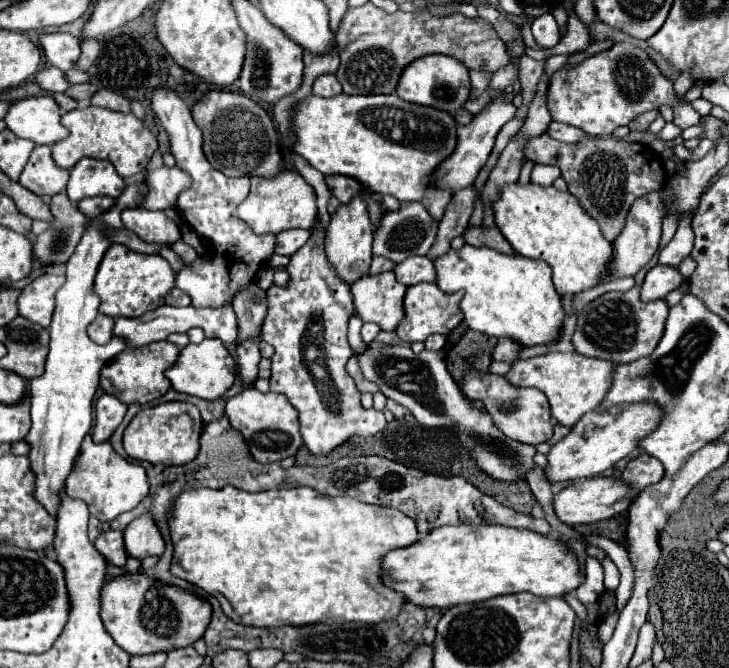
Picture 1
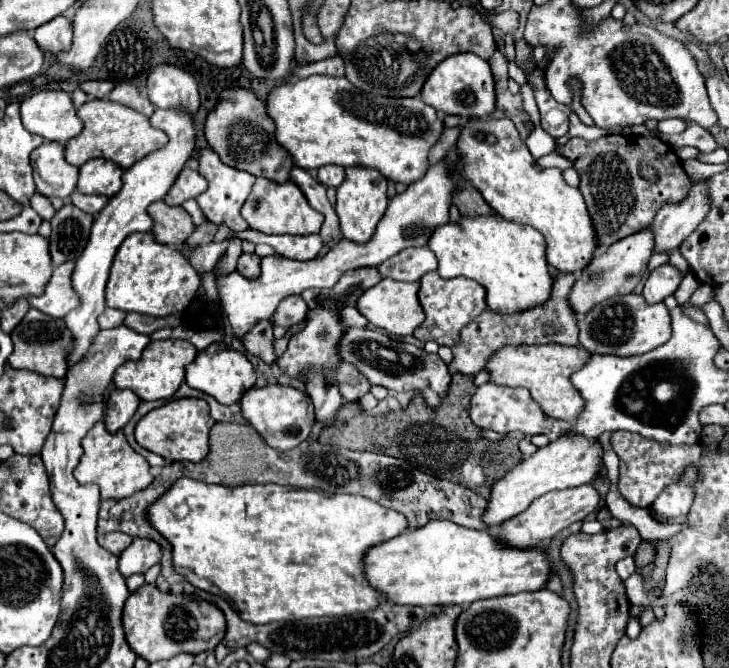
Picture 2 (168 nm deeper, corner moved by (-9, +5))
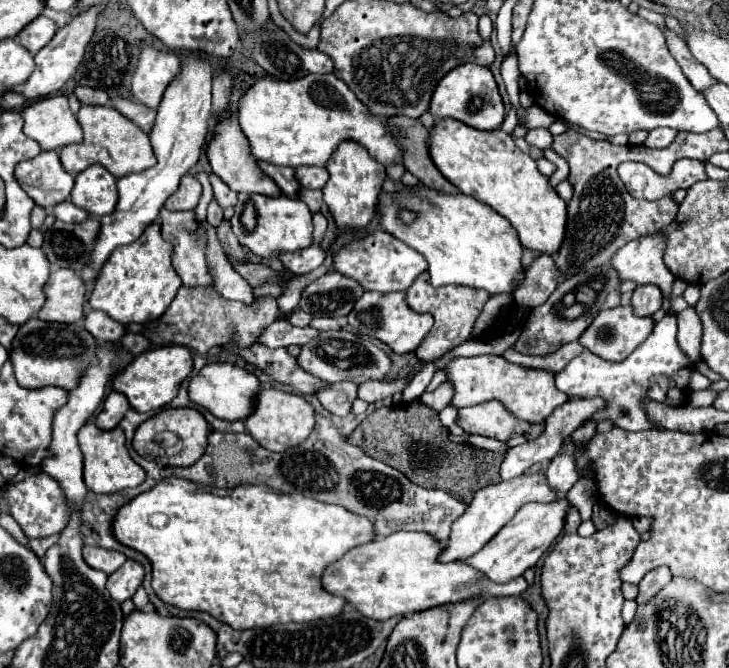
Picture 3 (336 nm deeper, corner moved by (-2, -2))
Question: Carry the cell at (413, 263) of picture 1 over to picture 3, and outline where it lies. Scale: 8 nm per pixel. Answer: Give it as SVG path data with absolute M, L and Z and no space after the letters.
M375 231L373 235L367 235L361 241L347 243L341 251L337 251L333 257L333 267L339 273L359 281L367 291L387 293L387 291L407 291L411 283L423 271L427 271L427 261L421 257L421 253L409 249L409 245L395 239L387 231Z

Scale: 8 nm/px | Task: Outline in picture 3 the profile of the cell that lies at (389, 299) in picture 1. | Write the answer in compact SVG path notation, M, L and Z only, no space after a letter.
M367 291L357 301L353 311L349 313L349 325L353 329L357 329L361 335L369 335L369 337L375 337L375 339L387 343L395 353L415 351L417 345L423 341L423 337L429 333L429 329L433 325L433 317L415 313L405 303L405 295L407 293L375 293L375 291Z

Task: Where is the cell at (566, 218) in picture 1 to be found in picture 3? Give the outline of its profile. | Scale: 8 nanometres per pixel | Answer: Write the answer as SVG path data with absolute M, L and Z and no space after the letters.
M455 119L437 121L431 129L429 153L443 177L461 193L475 197L503 215L517 229L523 247L541 255L557 255L561 241L565 241L567 201L557 195L549 177L537 171L535 161L523 153L513 143L513 137L501 127L493 131L479 131Z

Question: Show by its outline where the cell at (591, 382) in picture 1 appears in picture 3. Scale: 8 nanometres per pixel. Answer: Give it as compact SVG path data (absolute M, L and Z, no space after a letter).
M501 355L459 357L459 359L453 359L445 367L445 371L447 371L449 381L455 385L455 397L451 405L455 405L457 409L491 401L491 399L499 399L505 405L505 409L513 411L513 415L517 415L519 419L529 421L529 423L543 423L549 417L549 413L553 413L553 409L569 401L569 397L565 397L565 393L561 393L555 387L553 371L515 365L515 363L509 363Z

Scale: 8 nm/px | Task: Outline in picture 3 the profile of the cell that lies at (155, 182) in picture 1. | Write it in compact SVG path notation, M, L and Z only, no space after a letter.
M193 175L181 177L179 189L165 201L165 209L169 211L185 211L195 209L201 199L201 183Z

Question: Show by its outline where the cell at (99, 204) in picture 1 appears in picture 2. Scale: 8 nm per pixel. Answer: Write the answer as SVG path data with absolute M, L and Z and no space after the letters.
M74 192L74 194L70 196L70 202L72 202L76 208L80 208L80 210L84 210L84 212L96 216L96 214L106 206L108 198L106 198L106 196L86 196L86 194Z

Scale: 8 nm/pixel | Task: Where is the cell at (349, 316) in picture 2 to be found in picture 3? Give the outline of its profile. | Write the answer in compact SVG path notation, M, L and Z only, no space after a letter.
M275 321L265 329L259 343L275 349L275 347L287 347L287 345L305 345L309 339L319 335L321 331L313 327L293 327L289 321Z

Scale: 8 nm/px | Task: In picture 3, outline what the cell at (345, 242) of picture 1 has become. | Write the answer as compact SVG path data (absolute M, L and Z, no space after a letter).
M347 141L337 147L337 151L327 163L327 171L331 177L323 189L323 201L329 207L329 213L335 225L343 231L365 229L369 221L375 217L375 209L381 195L381 185L387 177L385 169L381 169L381 165L373 161L373 157L369 157L365 147L355 145L353 141L351 143Z

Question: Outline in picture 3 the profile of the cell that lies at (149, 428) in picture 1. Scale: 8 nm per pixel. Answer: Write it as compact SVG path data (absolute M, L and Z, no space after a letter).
M167 407L167 409L159 411L157 415L153 415L151 419L147 419L145 423L141 423L141 425L137 427L135 437L133 437L133 449L135 449L141 457L151 459L151 457L147 455L145 447L153 441L153 437L155 437L157 433L163 433L165 429L171 431L171 433L175 433L175 435L181 439L181 451L179 451L177 455L173 455L173 457L167 457L167 459L165 459L165 457L157 457L155 461L159 461L159 463L163 463L163 465L189 467L189 465L193 465L193 463L203 455L203 451L205 451L205 447L207 447L209 429L207 429L207 421L205 421L203 413L197 411L197 409L171 409L171 407Z

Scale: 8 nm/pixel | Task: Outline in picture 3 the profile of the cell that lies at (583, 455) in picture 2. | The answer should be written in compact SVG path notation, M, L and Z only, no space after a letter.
M543 471L537 473L523 473L515 479L509 481L501 481L495 485L487 485L483 489L479 489L473 497L473 501L469 503L469 507L465 509L463 517L457 519L451 527L451 537L447 547L441 551L439 561L457 561L457 559L465 559L471 557L473 553L477 553L493 535L497 535L497 531L507 525L513 515L519 511L521 505L531 503L531 501L539 501L539 503L549 503L555 501L557 491L553 491L553 487L549 485L547 477Z

